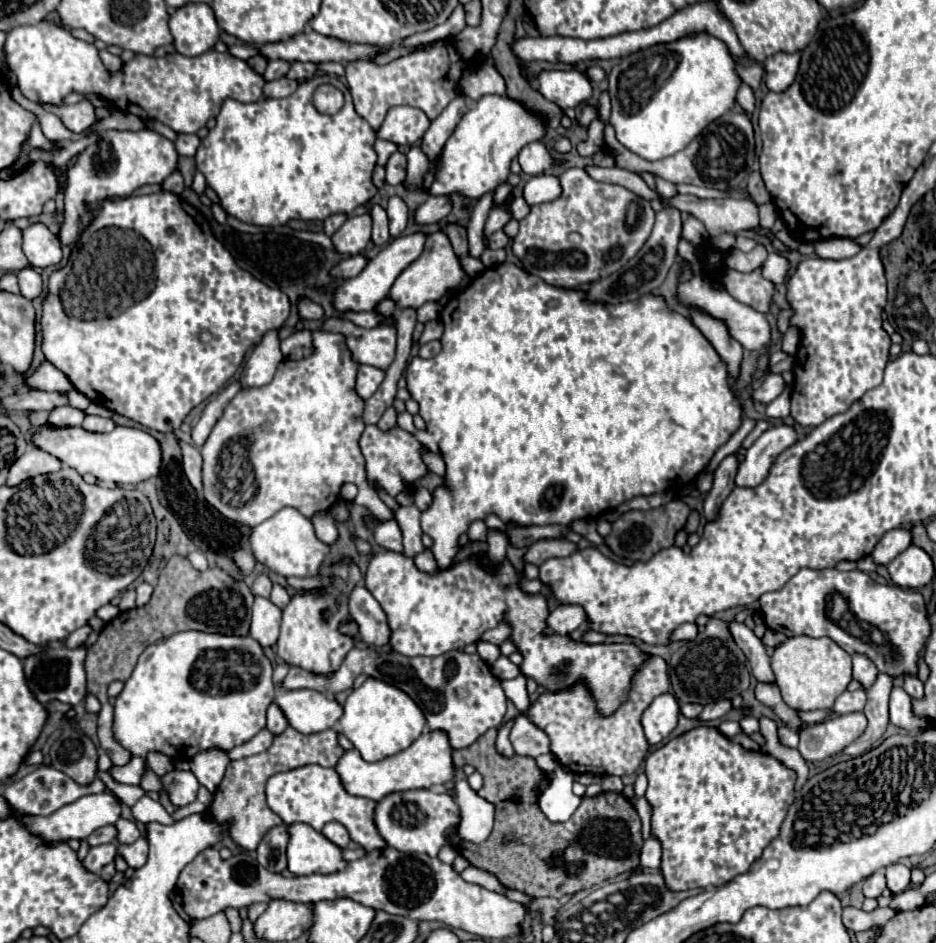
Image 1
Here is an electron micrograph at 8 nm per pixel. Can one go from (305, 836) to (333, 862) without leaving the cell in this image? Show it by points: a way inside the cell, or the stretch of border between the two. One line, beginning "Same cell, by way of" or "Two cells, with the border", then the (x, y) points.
Same cell, by way of (313, 848), (330, 850)

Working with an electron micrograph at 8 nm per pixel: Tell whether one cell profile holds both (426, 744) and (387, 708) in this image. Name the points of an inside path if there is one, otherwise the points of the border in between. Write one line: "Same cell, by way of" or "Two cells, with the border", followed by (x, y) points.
Two cells, with the border (354, 748), (359, 750), (361, 757), (365, 761), (382, 761), (387, 757), (391, 757), (391, 755), (396, 755), (399, 751), (407, 749), (427, 729)

